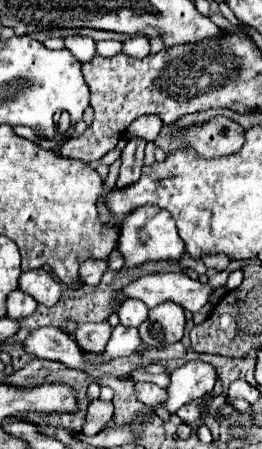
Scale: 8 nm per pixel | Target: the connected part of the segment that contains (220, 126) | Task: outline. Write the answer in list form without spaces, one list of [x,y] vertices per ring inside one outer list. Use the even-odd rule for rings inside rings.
[[[214,116],[208,122],[178,130],[178,136],[202,158],[218,158],[238,152],[244,144],[244,128],[226,116]]]

